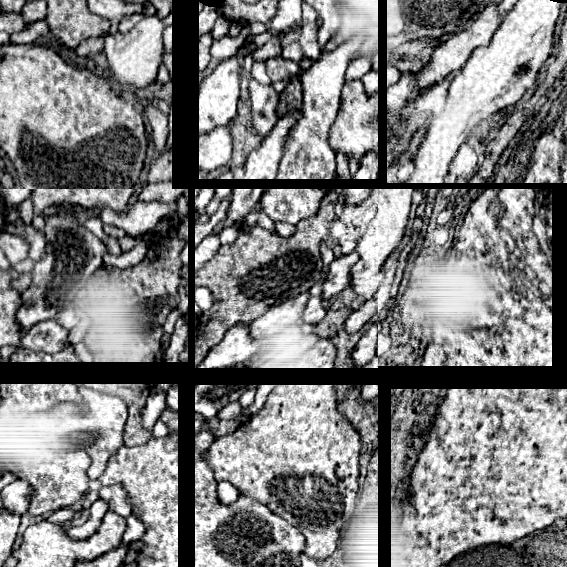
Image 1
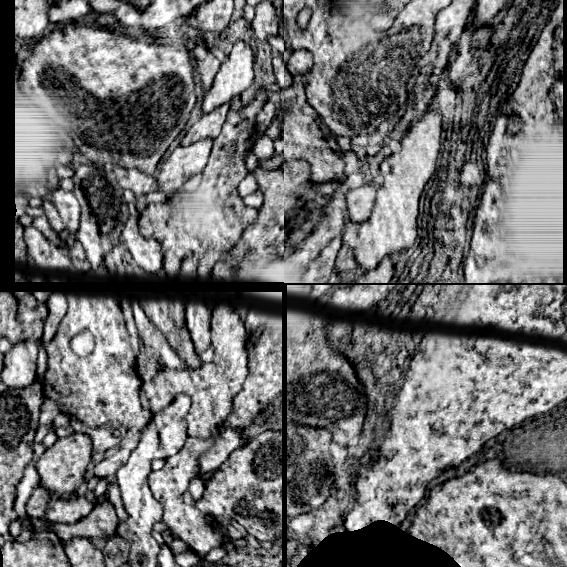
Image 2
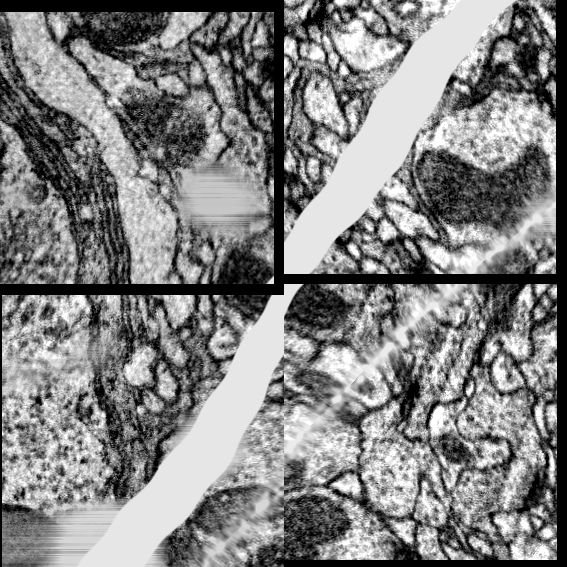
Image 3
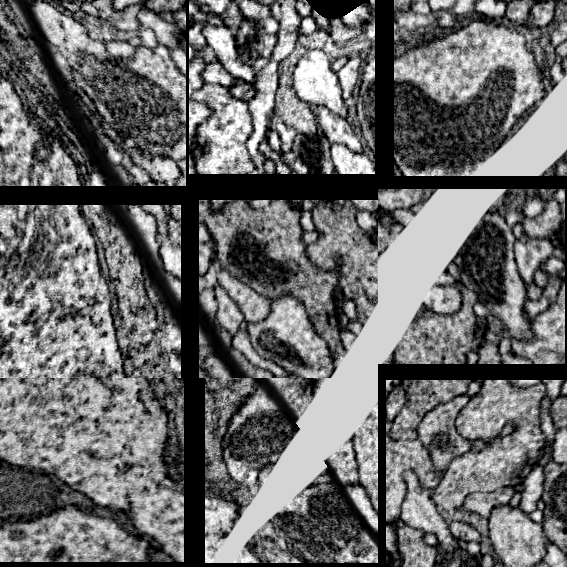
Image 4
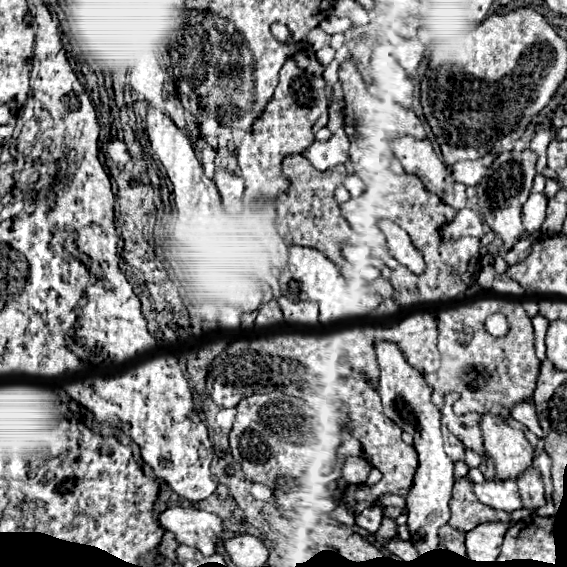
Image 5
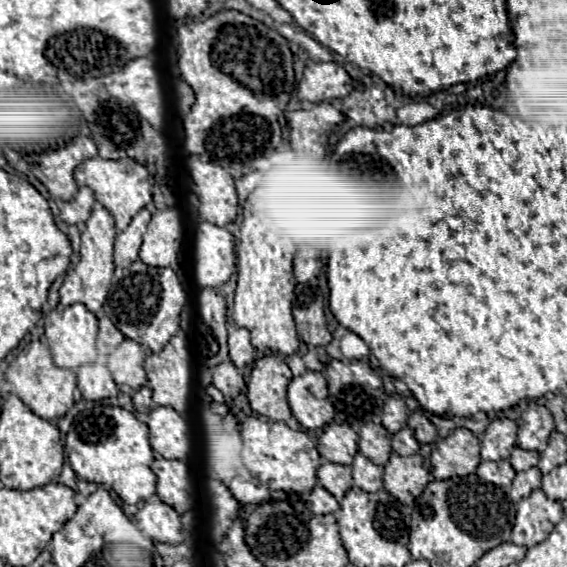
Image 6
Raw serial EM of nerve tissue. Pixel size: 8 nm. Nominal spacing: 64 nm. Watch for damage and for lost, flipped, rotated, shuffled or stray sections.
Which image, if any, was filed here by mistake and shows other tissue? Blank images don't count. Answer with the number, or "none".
6

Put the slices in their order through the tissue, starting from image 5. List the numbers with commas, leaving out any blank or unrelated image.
5, 2, 4, 3, 1

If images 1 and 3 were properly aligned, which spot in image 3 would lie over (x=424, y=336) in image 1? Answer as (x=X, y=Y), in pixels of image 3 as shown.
(x=90, y=351)

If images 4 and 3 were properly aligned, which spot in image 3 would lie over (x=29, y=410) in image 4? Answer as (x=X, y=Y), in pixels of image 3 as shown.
(x=16, y=445)

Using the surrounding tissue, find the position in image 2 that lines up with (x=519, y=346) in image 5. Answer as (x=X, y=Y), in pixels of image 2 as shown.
(x=59, y=361)

